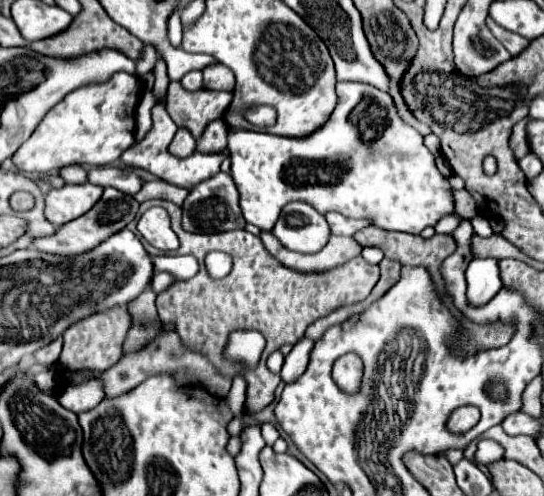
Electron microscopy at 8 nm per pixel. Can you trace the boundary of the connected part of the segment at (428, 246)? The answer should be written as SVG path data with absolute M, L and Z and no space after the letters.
M374 225L360 229L354 239L362 247L372 245L382 249L388 259L400 261L402 265L426 267L436 281L442 281L440 265L454 251L452 235L434 235L432 239L424 239L410 233L386 233L384 229L378 229Z

